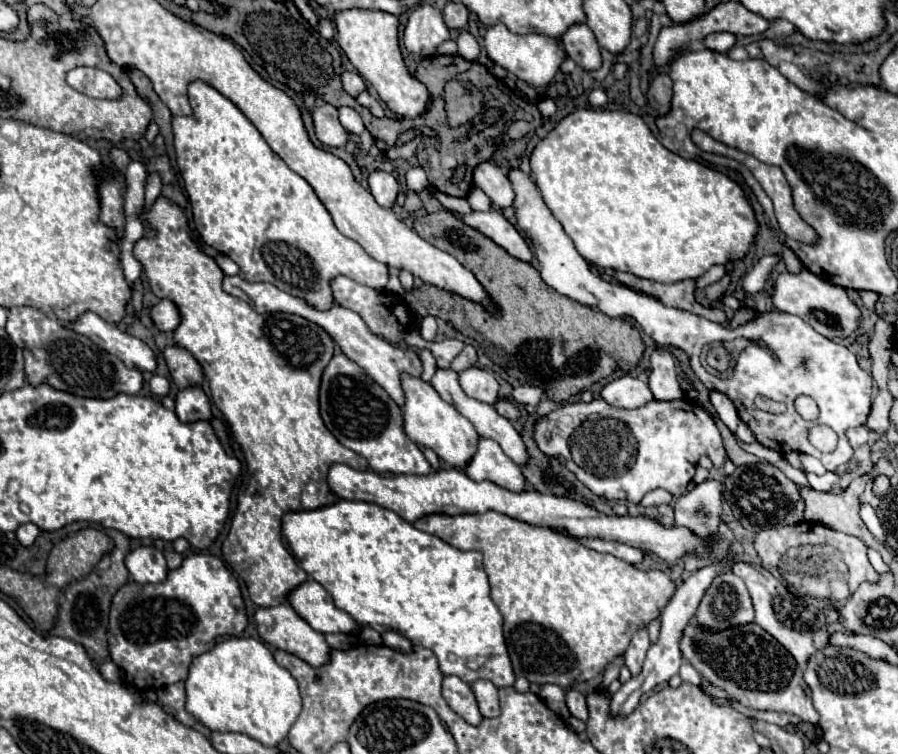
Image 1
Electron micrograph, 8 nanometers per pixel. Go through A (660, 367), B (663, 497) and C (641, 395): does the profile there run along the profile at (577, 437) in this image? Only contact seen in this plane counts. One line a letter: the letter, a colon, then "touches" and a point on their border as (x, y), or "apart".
A: touches (669, 399)
B: touches (658, 488)
C: touches (623, 407)

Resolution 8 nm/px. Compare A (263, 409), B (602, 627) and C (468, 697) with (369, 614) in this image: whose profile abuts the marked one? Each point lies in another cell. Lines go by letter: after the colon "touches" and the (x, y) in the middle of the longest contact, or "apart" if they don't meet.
A: touches (283, 540)
B: touches (489, 587)
C: touches (458, 677)

